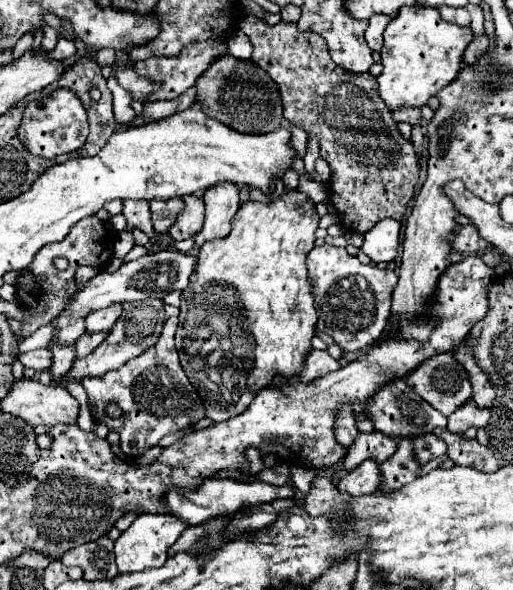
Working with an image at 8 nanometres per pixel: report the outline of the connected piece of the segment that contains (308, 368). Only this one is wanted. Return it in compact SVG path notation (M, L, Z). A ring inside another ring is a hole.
M309 350L299 380L313 382L313 378L321 378L321 374L329 374L333 370L339 370L339 362L331 358L327 350Z

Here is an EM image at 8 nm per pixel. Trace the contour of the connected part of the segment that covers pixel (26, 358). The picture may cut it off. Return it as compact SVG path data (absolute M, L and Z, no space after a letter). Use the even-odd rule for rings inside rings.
M47 348L43 350L33 350L33 352L25 352L19 356L19 362L25 368L33 368L37 372L43 372L45 368L51 366L51 352Z

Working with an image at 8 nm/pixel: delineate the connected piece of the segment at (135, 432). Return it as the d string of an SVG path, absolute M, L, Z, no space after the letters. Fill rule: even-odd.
M169 318L163 326L163 332L155 348L145 350L145 354L137 358L131 358L131 362L127 362L119 370L111 370L99 378L85 378L85 382L81 382L89 396L89 404L93 406L91 410L93 420L105 424L109 430L119 434L123 454L139 456L145 450L157 446L163 436L189 428L205 418L203 400L191 386L189 378L185 376L179 364L179 356L175 350L177 324L179 324L177 318ZM111 400L117 402L123 410L123 416L117 420L105 414L105 404ZM133 440L135 446L131 446Z

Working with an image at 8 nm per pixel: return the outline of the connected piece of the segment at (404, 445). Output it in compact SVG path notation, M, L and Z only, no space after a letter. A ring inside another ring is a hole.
M411 436L397 438L395 454L389 460L379 464L379 472L381 472L379 492L399 490L407 482L413 482L415 478L419 478L421 464L413 452L413 440L415 438L411 438Z

